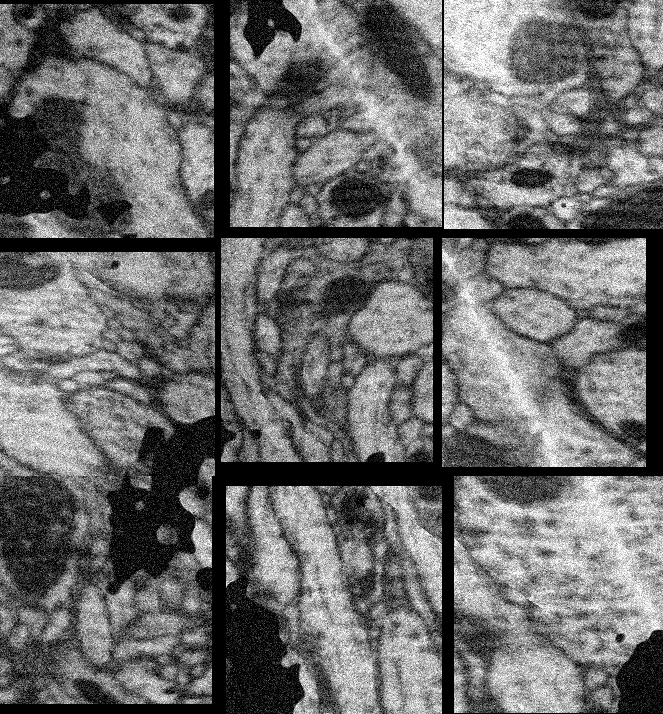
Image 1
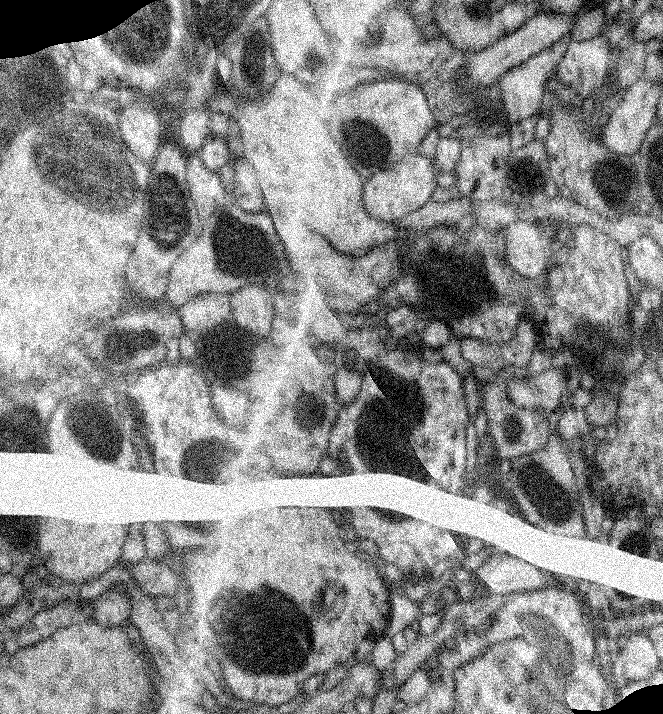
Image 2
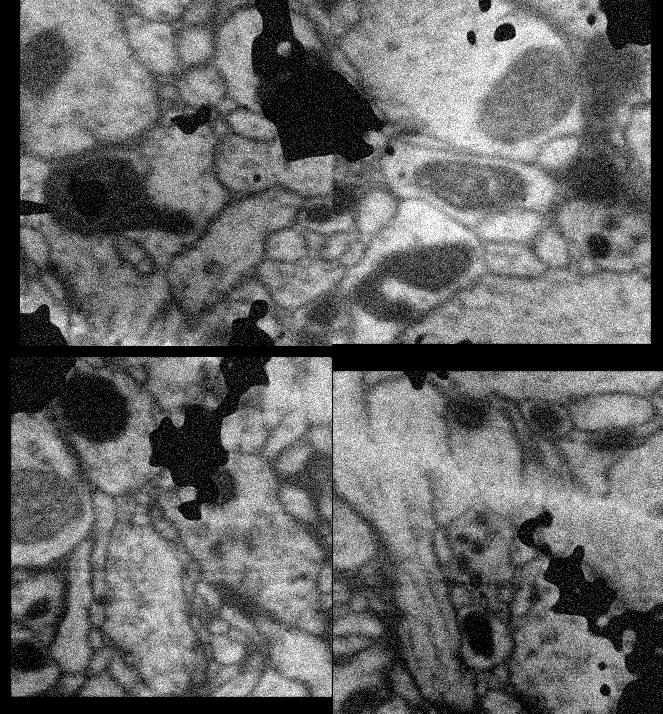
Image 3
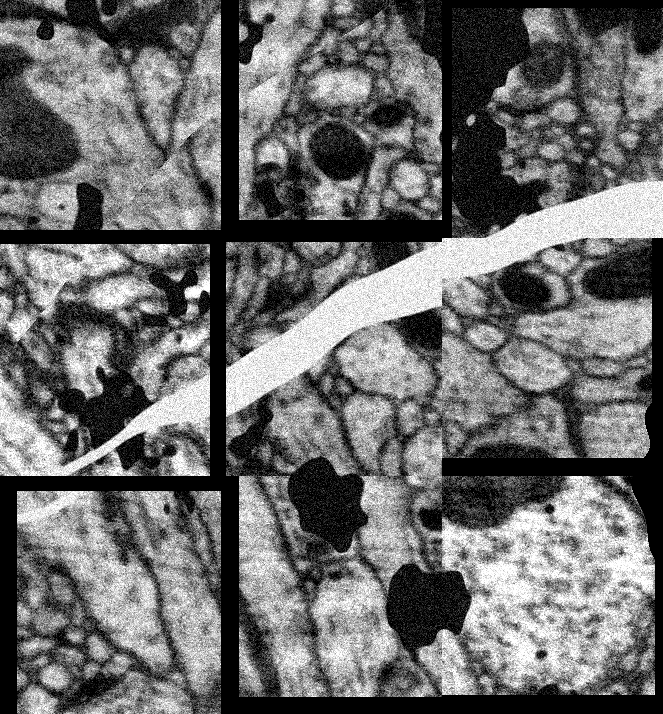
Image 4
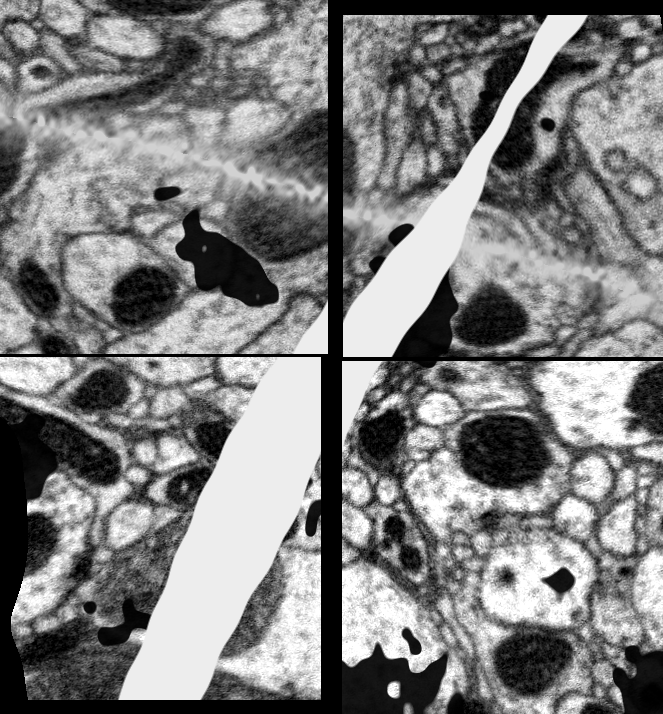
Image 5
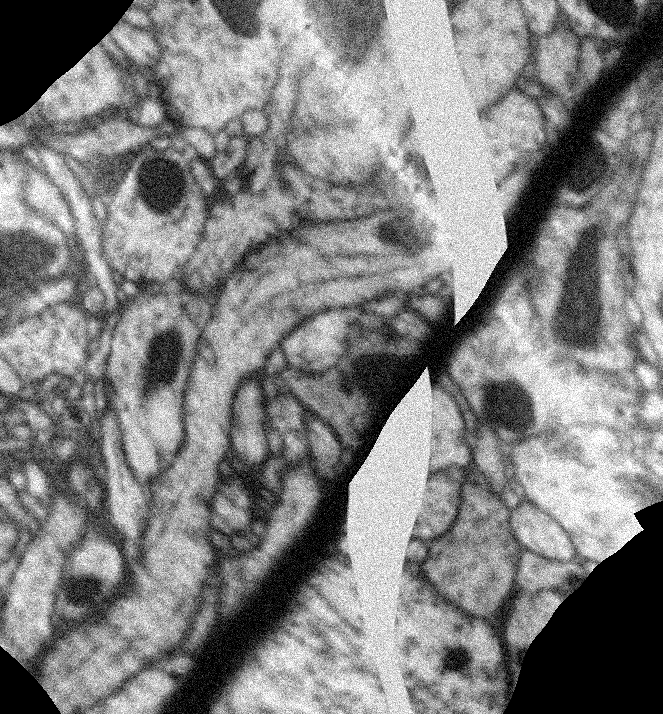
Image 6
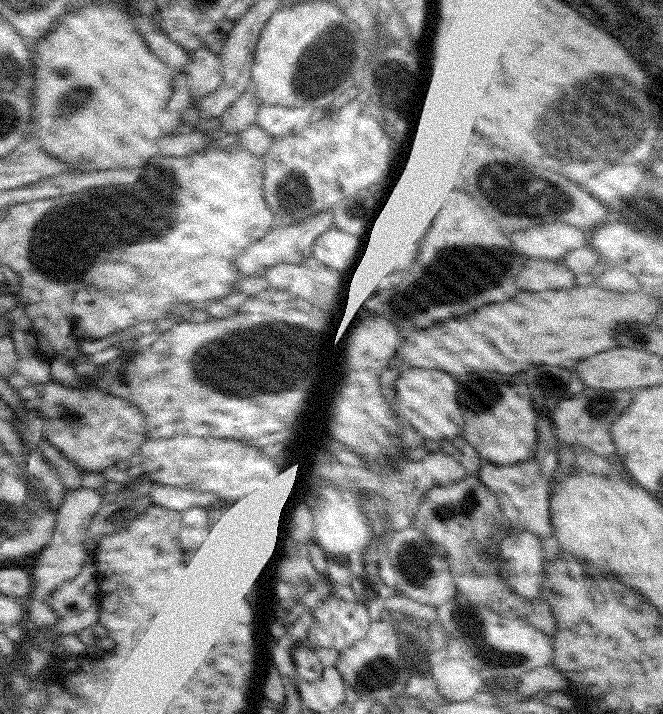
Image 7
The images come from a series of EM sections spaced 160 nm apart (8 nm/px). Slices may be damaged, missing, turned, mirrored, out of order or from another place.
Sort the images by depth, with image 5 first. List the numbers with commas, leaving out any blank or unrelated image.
5, 2, 7, 3, 6, 1, 4

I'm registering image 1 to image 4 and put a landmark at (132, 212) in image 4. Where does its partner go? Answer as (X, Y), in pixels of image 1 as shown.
(179, 288)

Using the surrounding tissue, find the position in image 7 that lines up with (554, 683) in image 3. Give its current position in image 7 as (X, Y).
(607, 679)

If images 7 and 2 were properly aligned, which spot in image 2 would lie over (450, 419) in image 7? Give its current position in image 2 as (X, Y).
(395, 171)

